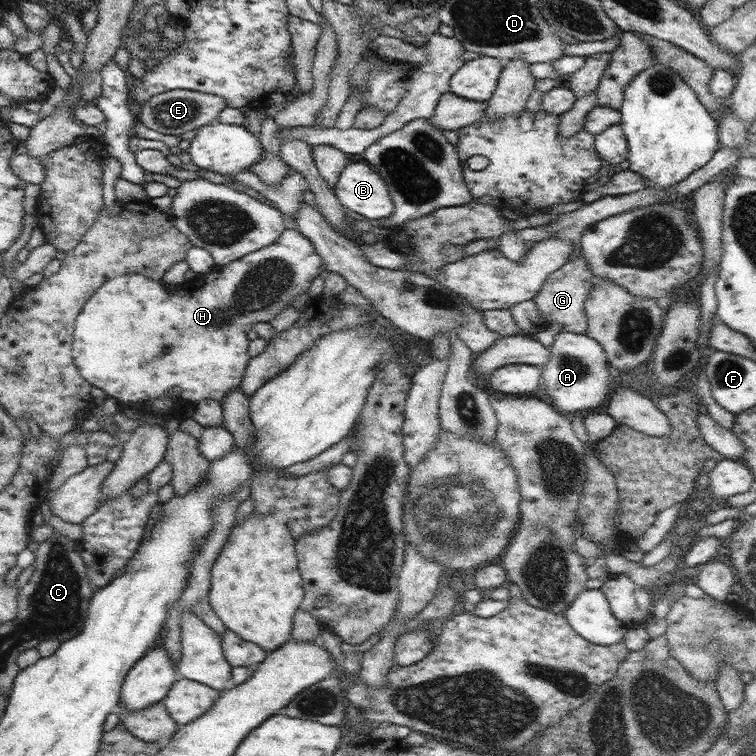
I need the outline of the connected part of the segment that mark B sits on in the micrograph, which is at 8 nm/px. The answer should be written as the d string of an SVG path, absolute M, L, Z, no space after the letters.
M350 162L336 182L335 194L343 206L370 220L386 218L394 212L386 183L366 162Z

